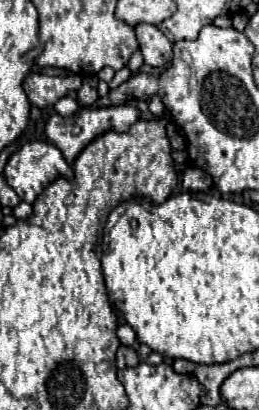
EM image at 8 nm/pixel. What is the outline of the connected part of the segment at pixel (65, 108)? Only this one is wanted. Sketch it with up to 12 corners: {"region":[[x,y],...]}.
{"region":[[61,97],[55,111],[63,117],[77,111],[77,101]]}

